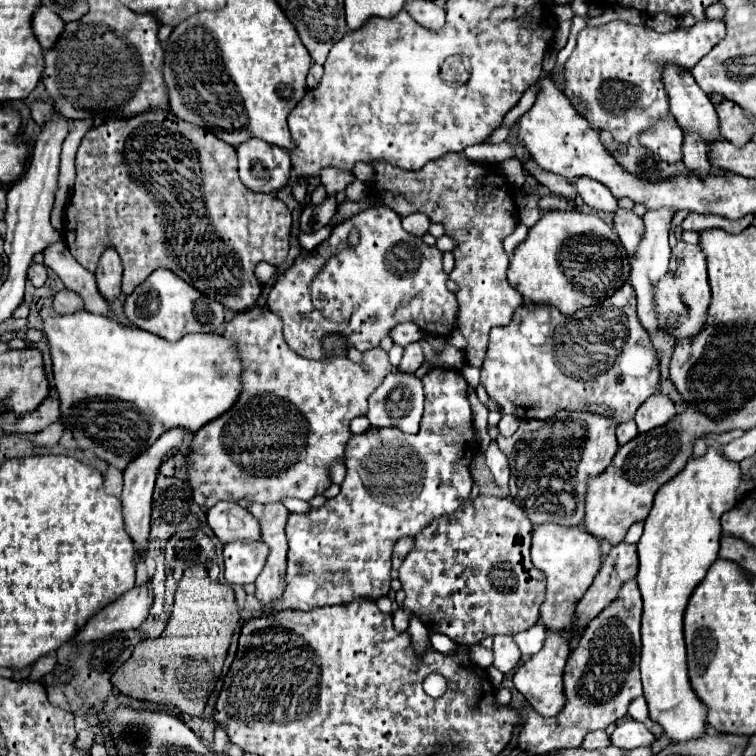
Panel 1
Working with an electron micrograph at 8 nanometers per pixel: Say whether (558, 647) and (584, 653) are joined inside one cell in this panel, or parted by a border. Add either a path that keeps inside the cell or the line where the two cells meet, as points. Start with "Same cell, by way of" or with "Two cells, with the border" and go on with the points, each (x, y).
Two cells, with the border (526, 703), (532, 706), (542, 717), (547, 718), (555, 717), (564, 709), (566, 694), (563, 676), (573, 645)

